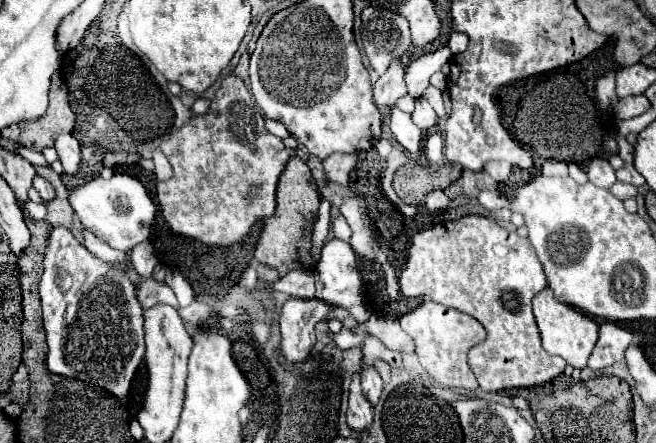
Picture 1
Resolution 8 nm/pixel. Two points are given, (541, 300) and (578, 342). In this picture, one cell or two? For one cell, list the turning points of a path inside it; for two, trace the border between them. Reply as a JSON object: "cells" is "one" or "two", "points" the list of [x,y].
{"cells":"one","points":[[557,321]]}

